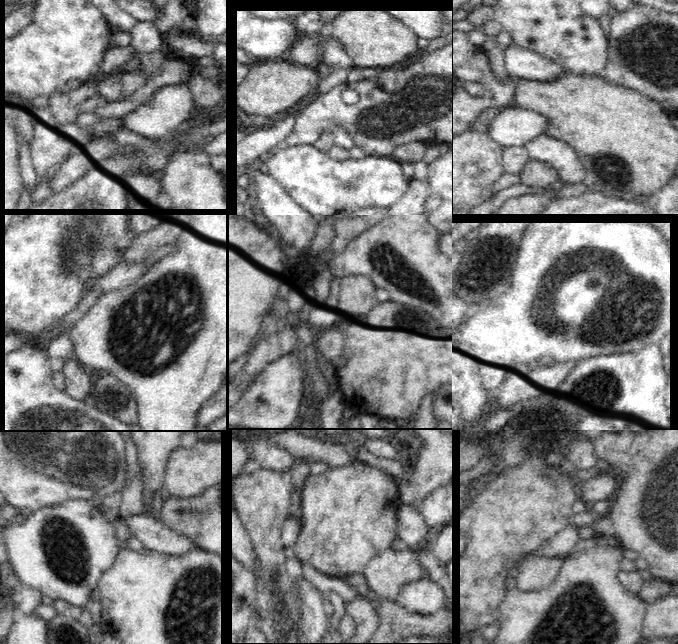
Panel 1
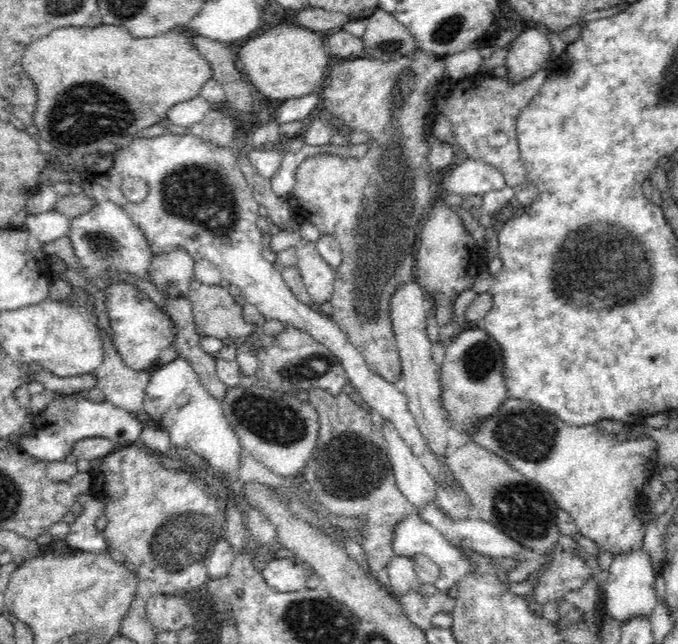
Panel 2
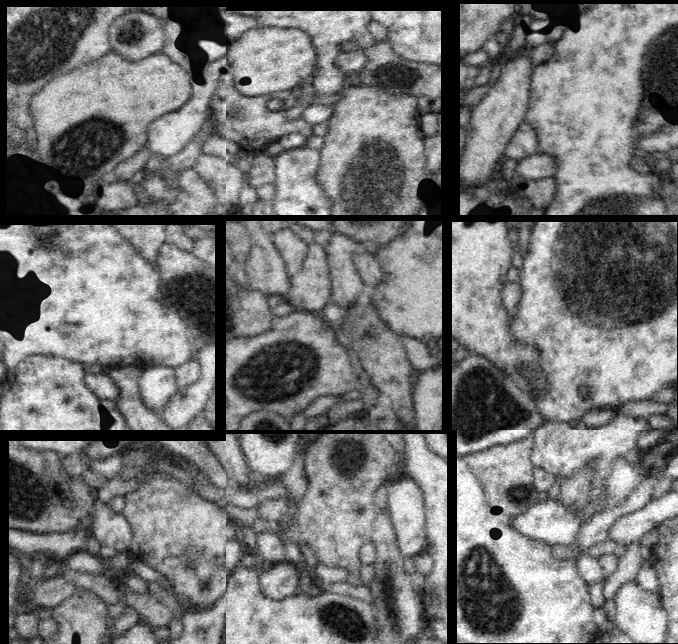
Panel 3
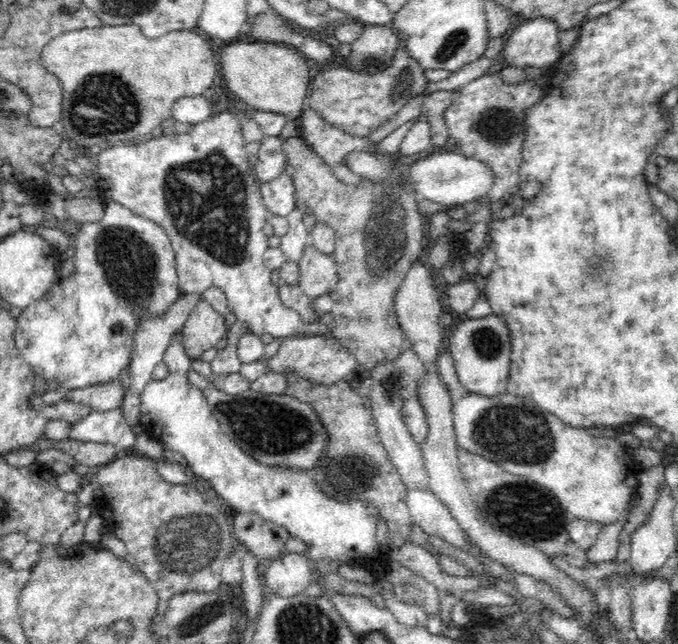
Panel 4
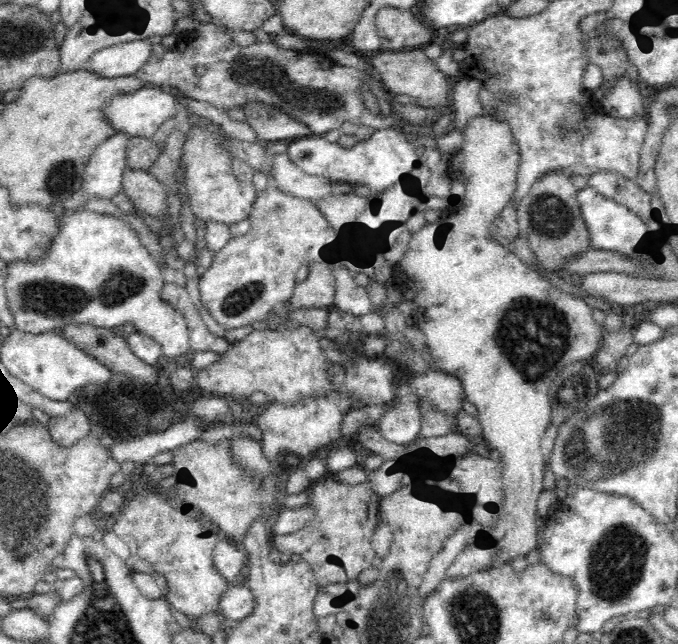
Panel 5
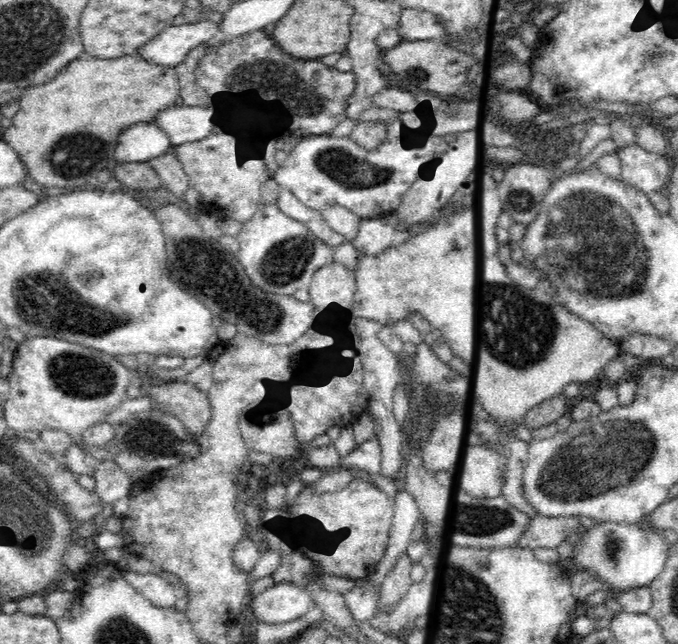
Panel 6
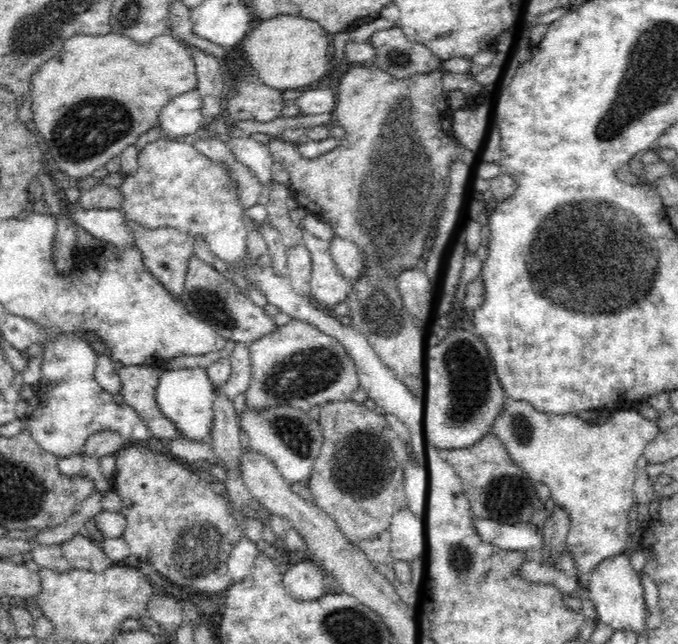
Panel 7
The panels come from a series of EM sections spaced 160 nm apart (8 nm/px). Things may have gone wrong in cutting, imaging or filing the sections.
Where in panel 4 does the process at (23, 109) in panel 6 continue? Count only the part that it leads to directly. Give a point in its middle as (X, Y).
(116, 83)

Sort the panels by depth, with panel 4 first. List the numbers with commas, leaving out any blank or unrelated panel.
4, 2, 7, 3, 6, 1, 5

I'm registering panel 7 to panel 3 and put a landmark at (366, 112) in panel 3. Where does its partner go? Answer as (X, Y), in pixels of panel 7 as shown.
(384, 102)

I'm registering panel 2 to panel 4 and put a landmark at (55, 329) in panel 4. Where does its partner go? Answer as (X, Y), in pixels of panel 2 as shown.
(43, 332)

